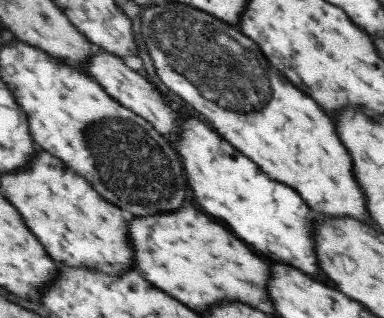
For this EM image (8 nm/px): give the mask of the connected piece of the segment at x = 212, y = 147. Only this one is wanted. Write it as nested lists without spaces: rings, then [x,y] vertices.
[[[182,114],[180,119],[184,130],[177,144],[199,204],[269,258],[277,262],[291,262],[291,266],[299,266],[299,270],[307,270],[307,274],[317,274],[319,266],[313,238],[315,214],[303,198],[291,186],[271,180],[255,160],[245,156],[229,141],[225,142],[203,118],[197,120]]]

